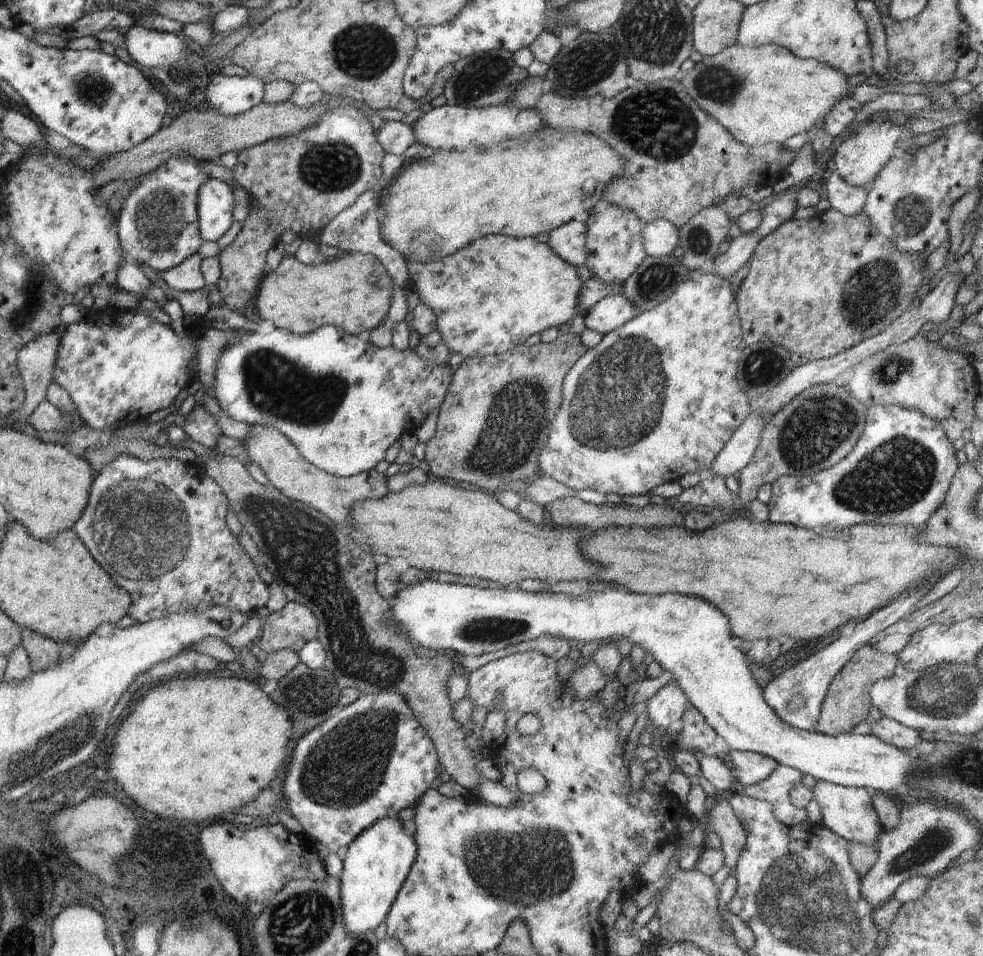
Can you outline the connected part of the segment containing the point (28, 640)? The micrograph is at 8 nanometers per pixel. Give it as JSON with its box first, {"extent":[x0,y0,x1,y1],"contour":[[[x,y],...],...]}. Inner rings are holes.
{"extent":[21,627,62,672],"contour":[[[27,627],[21,630],[21,640],[24,650],[30,658],[30,666],[33,672],[48,670],[50,666],[58,664],[62,656],[58,645],[60,642],[41,636]]]}

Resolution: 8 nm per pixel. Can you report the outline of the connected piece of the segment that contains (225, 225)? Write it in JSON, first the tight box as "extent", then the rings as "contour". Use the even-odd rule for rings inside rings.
{"extent":[197,179,234,242],"contour":[[[218,179],[203,182],[197,192],[197,217],[203,241],[217,242],[232,226],[234,184]]]}

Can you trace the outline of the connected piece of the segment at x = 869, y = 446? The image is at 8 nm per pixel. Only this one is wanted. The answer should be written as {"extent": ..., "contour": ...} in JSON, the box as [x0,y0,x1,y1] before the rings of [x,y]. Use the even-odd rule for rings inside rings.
{"extent":[767,405,960,532],"contour":[[[876,405],[869,407],[865,418],[864,430],[855,446],[856,448],[854,448],[844,460],[840,460],[838,464],[835,464],[826,470],[821,470],[820,472],[805,477],[797,477],[794,475],[782,475],[781,477],[778,477],[771,484],[773,495],[771,501],[767,504],[769,510],[768,520],[773,523],[794,525],[814,532],[837,531],[838,529],[845,529],[854,525],[902,525],[922,527],[930,518],[930,515],[943,503],[944,497],[951,485],[951,480],[957,473],[960,465],[956,458],[954,445],[952,445],[951,440],[947,438],[939,421],[924,416],[916,409],[906,408],[900,405]]]}

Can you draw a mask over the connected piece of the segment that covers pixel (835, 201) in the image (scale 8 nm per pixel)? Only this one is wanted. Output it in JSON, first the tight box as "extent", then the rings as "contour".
{"extent":[824,168,868,216],"contour":[[[830,168],[824,198],[828,199],[832,209],[839,210],[846,216],[854,216],[863,211],[867,203],[868,189],[864,186],[857,187],[848,184],[836,171]]]}

